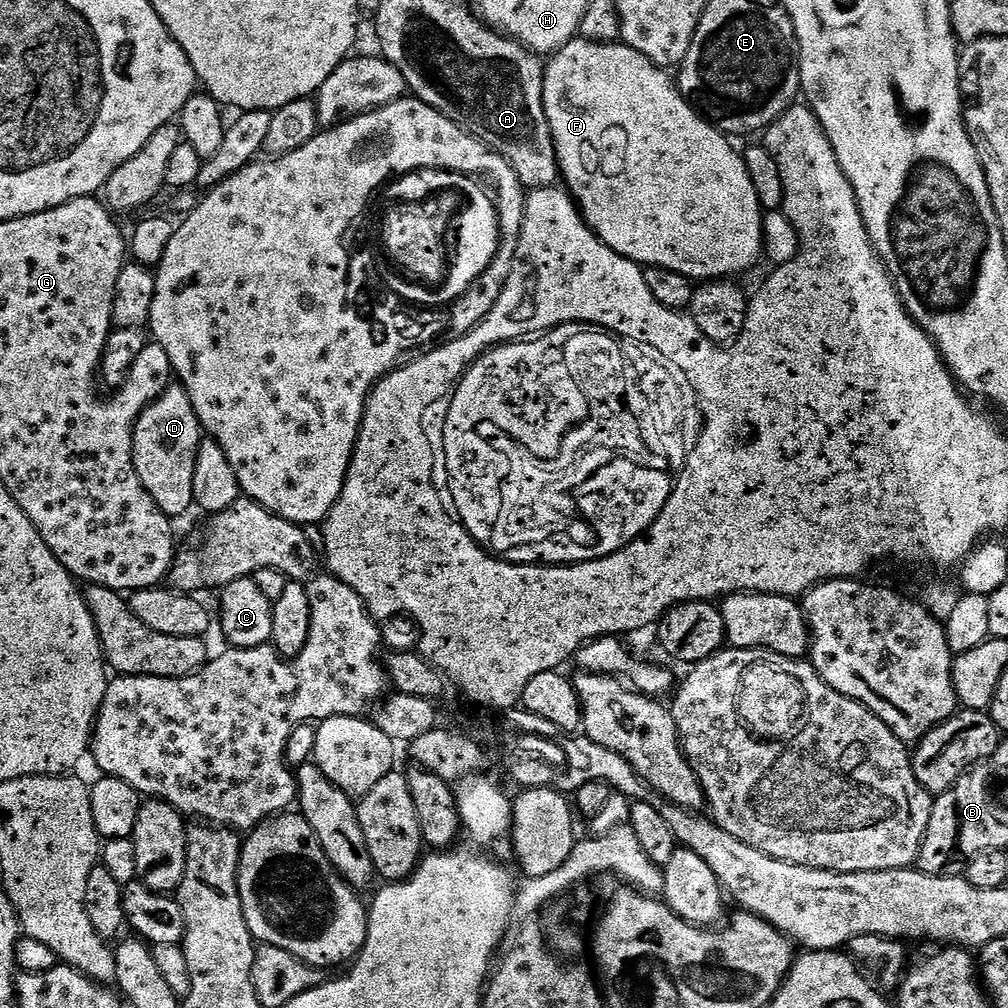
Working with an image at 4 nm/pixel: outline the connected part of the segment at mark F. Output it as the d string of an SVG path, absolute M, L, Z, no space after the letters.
M574 38L565 48L558 49L549 60L552 61L547 61L543 69L545 118L550 122L550 134L556 144L560 176L567 179L565 185L576 200L581 215L604 244L636 264L674 270L696 282L738 276L738 273L750 269L761 260L764 251L764 217L754 182L750 182L750 174L744 165L743 155L739 151L735 152L732 149L733 141L709 123L680 93L677 81L673 77L671 80L668 77L671 75L665 69L629 44L600 44L596 40L583 38Z

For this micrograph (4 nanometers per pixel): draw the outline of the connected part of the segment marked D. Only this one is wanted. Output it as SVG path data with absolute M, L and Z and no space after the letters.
M170 386L156 401L136 419L136 429L132 435L132 461L134 470L142 486L154 498L154 502L169 518L184 516L194 508L194 466L198 462L198 450L202 439L202 429L198 414L190 402L188 392L182 386Z

